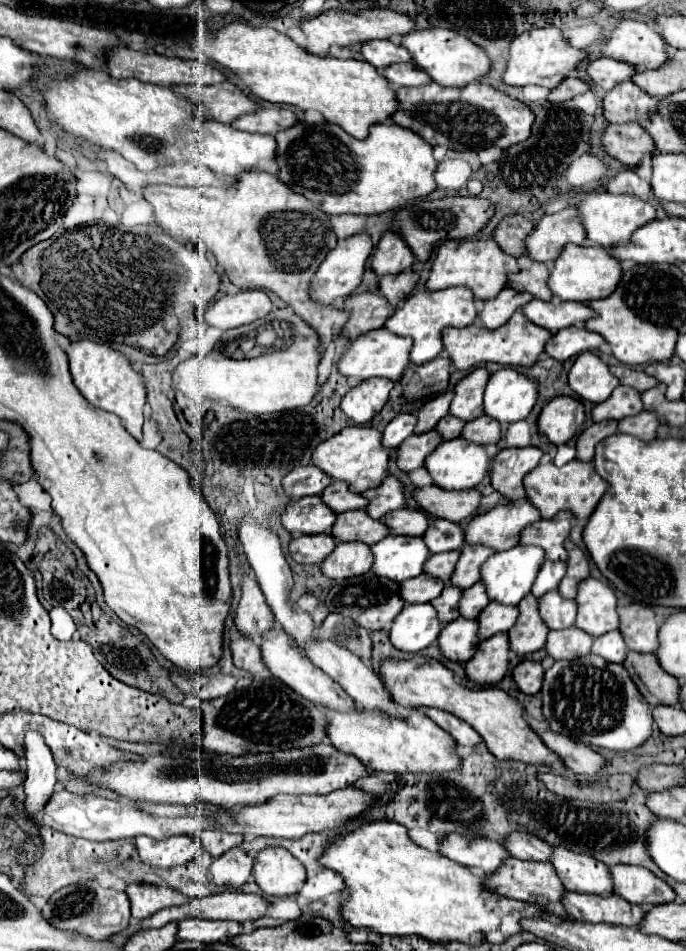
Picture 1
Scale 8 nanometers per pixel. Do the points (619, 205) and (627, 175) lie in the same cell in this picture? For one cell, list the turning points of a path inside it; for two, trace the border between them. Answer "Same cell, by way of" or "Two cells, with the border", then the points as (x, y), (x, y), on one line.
Two cells, with the border (603, 189), (611, 193), (635, 196), (640, 198), (640, 200), (645, 200), (646, 202), (651, 203)

